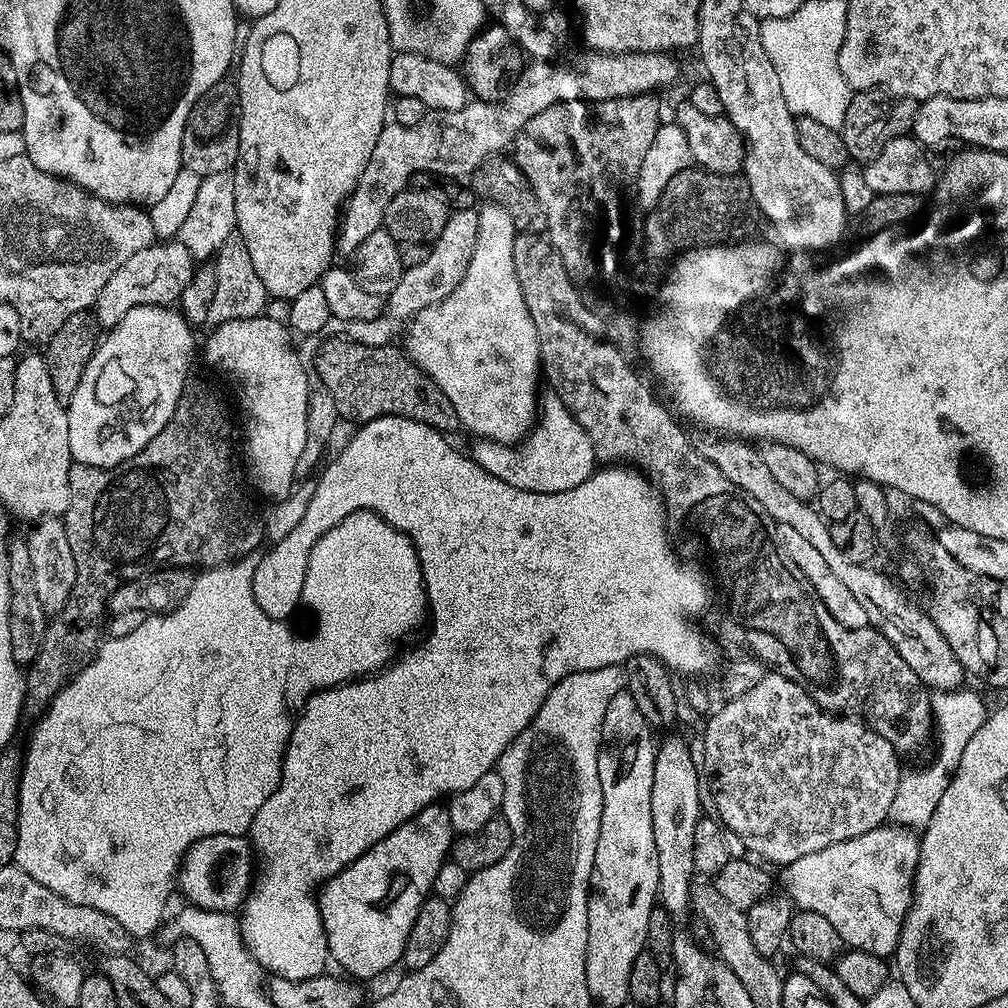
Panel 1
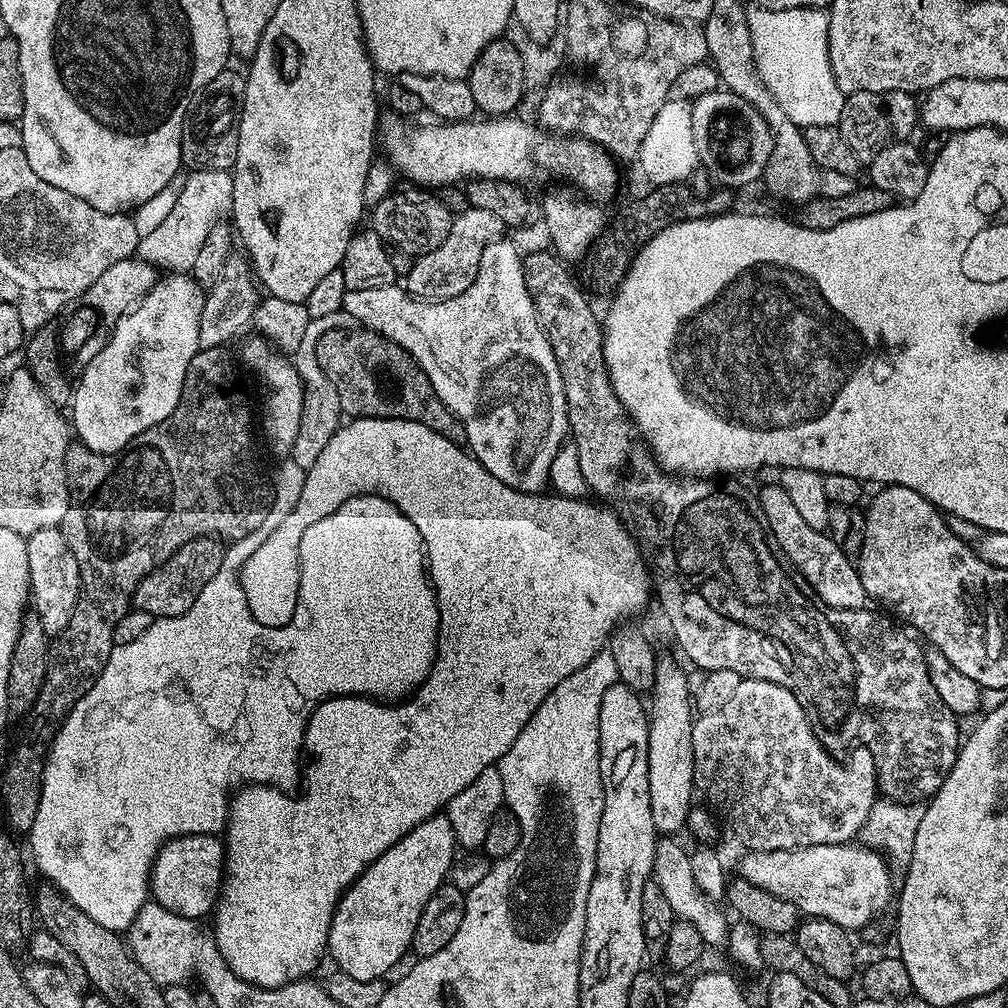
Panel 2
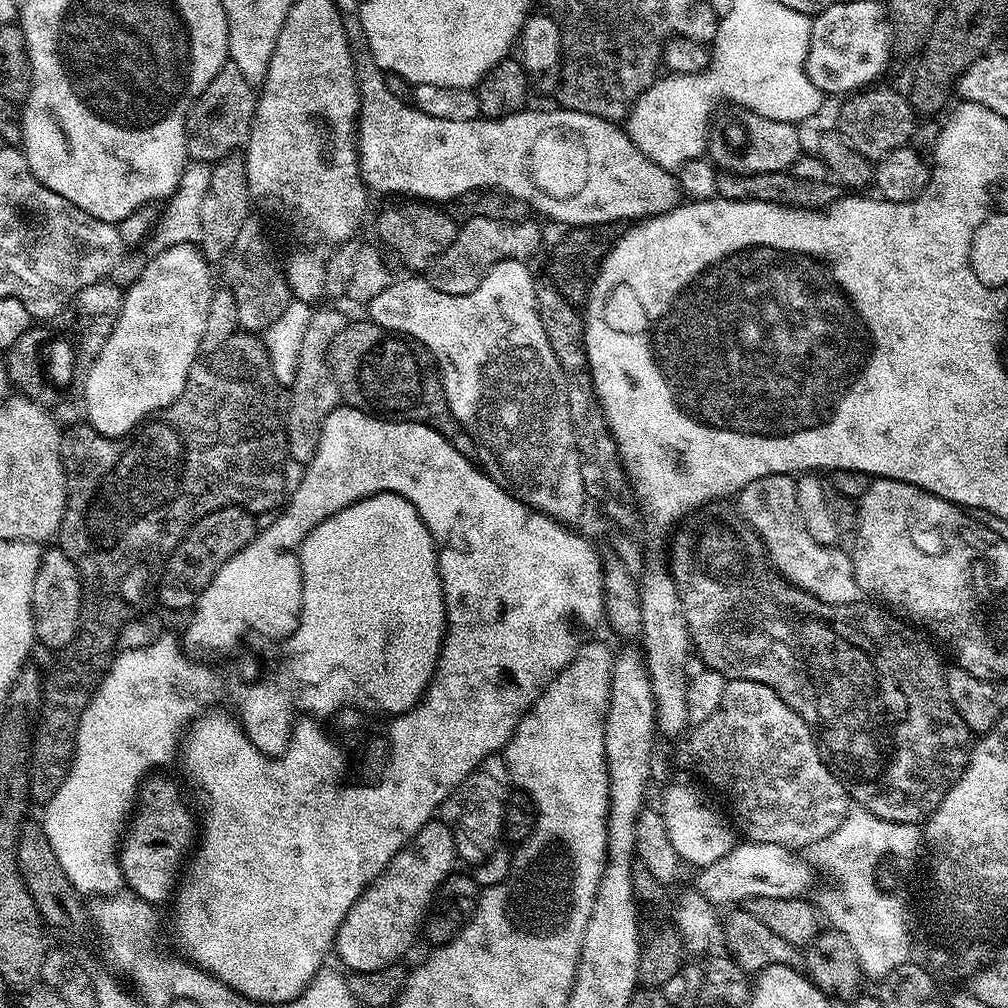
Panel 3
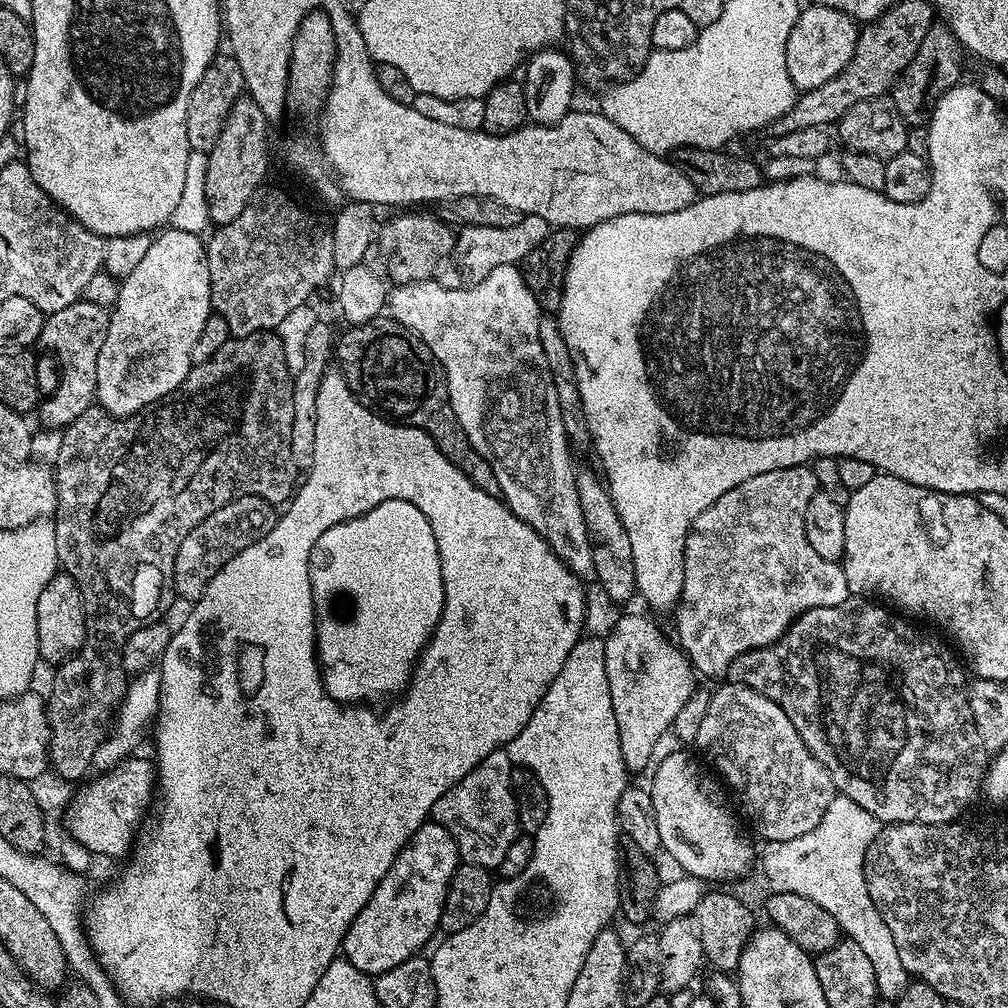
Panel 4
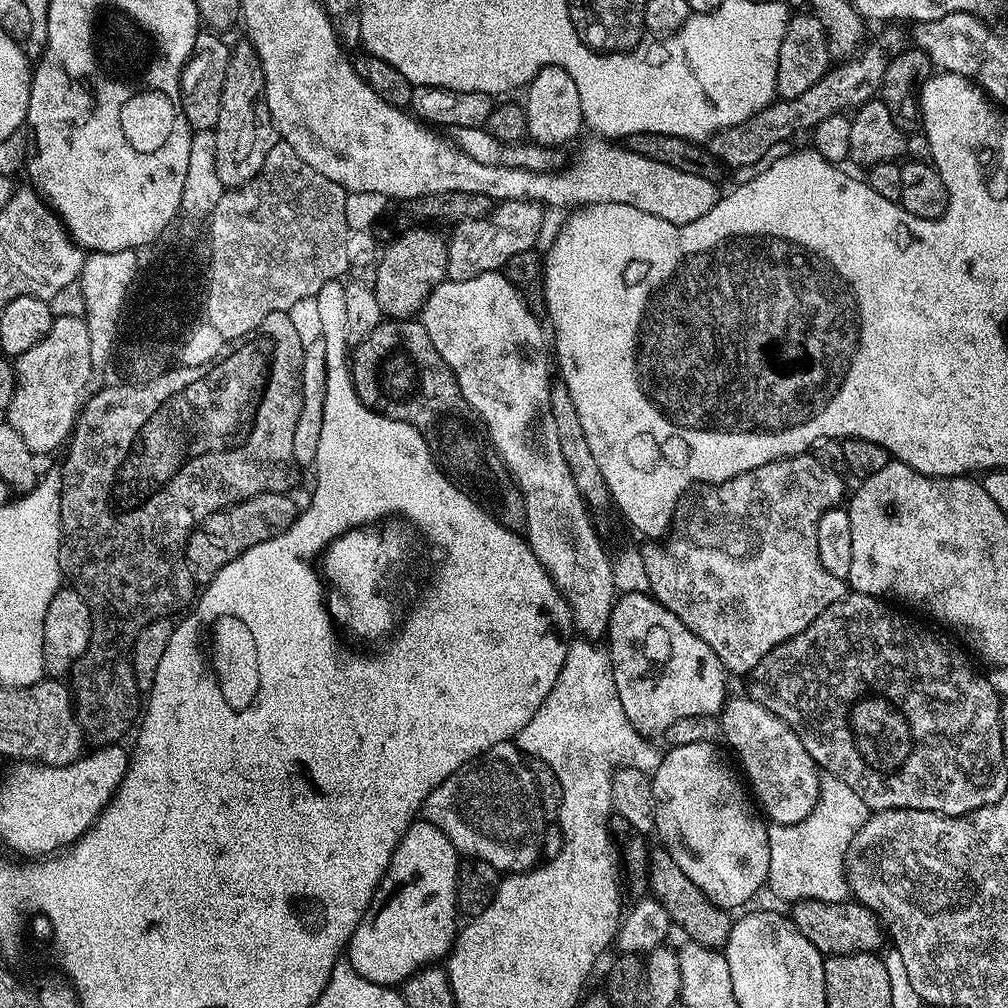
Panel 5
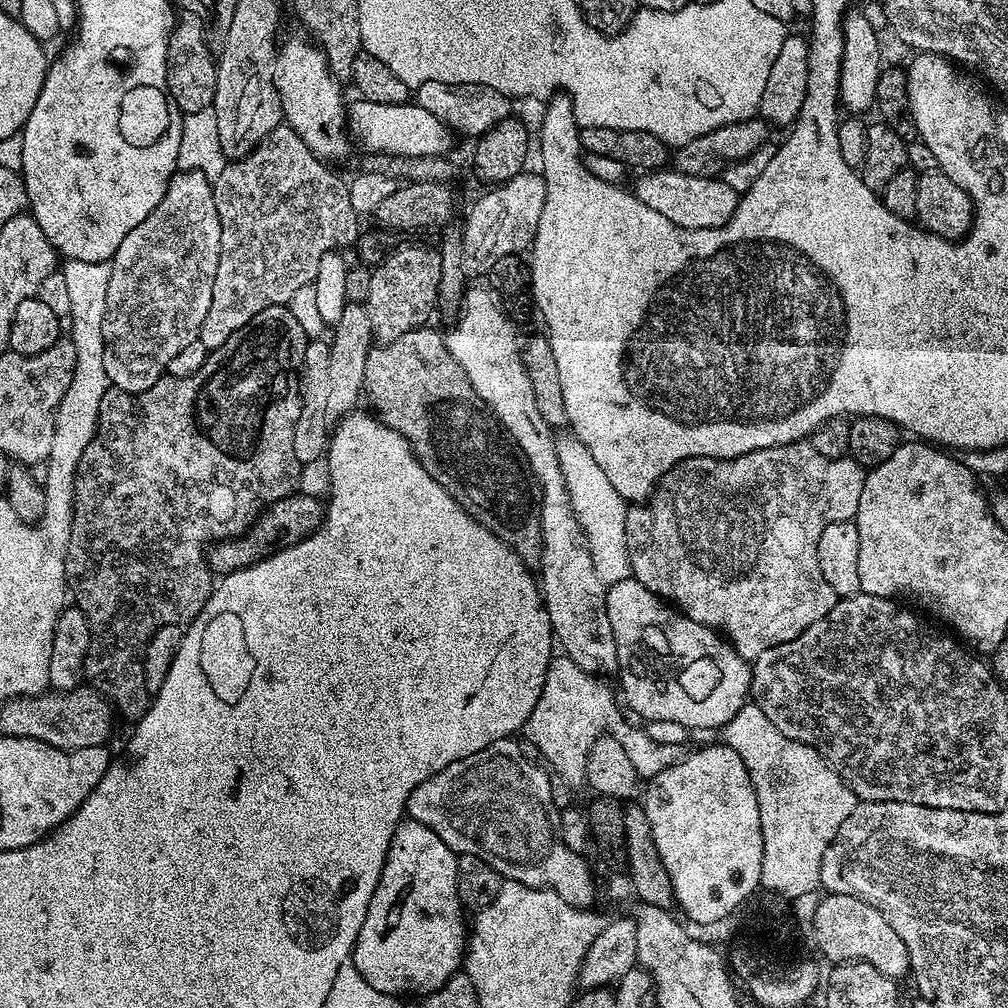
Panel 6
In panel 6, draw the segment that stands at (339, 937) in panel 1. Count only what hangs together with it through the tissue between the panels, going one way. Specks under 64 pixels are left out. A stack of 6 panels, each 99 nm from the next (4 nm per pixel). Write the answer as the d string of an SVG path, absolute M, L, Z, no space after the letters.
M405 818L394 830L380 881L370 898L362 930L358 930L356 945L350 957L358 974L362 974L362 978L366 978L374 990L401 998L407 997L407 992L427 994L438 990L461 971L466 955L466 920L464 924L465 913L456 885L456 858L457 853L446 846L446 842L442 842L434 830L422 826L422 822Z

